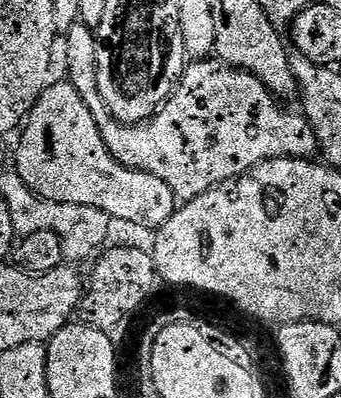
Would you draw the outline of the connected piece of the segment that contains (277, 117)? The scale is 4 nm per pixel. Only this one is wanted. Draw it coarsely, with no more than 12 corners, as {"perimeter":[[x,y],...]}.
{"perimeter":[[96,33],[63,37],[67,83],[127,168],[187,202],[318,152],[254,74],[193,60],[143,124],[101,96]]}

